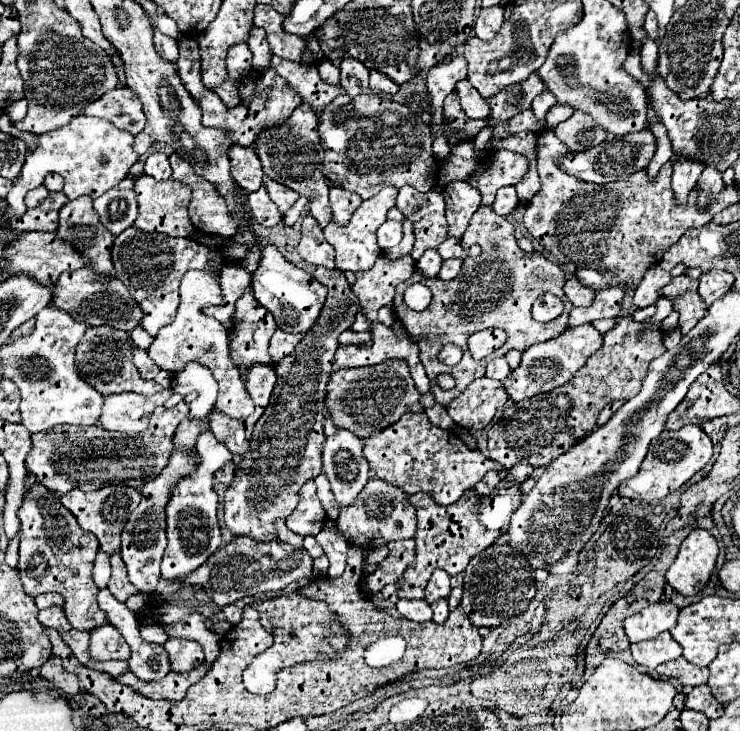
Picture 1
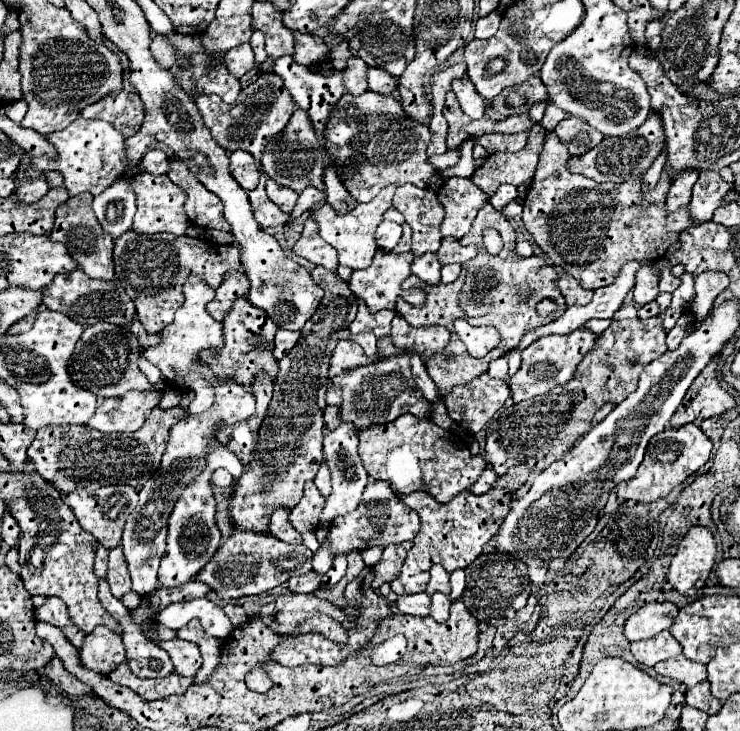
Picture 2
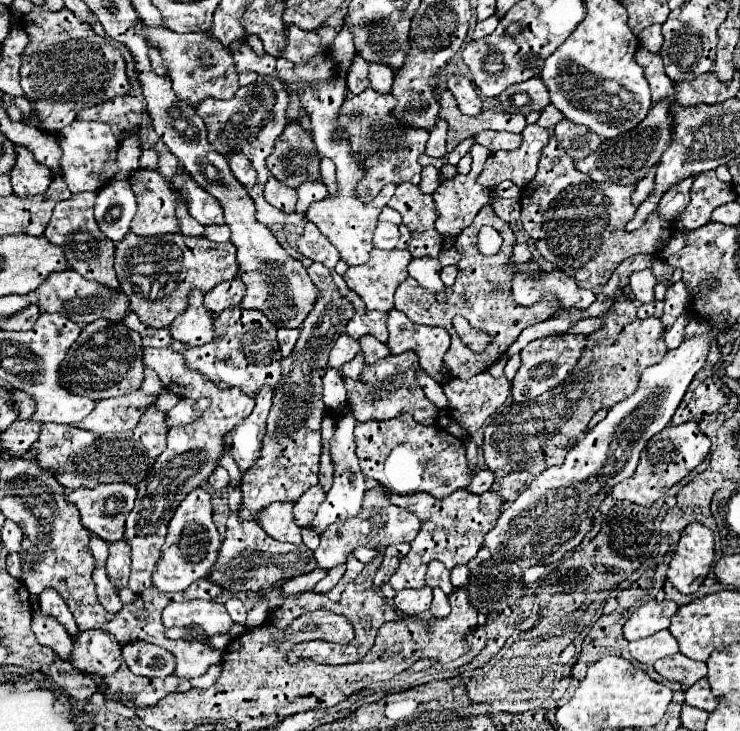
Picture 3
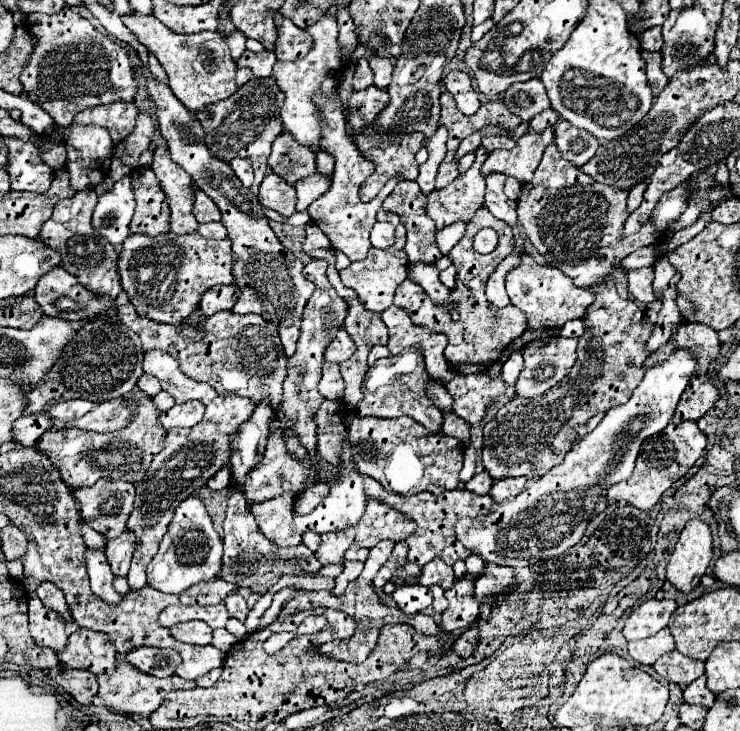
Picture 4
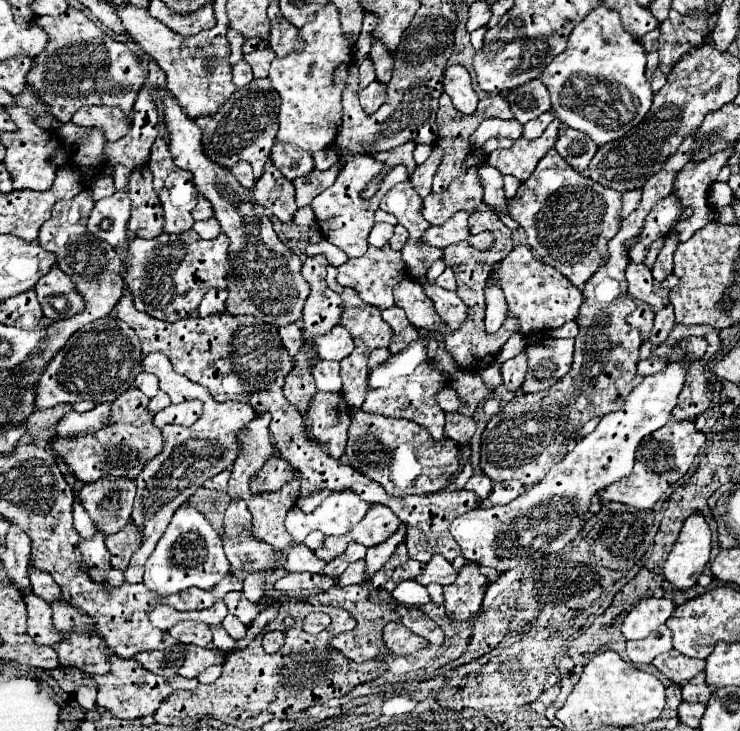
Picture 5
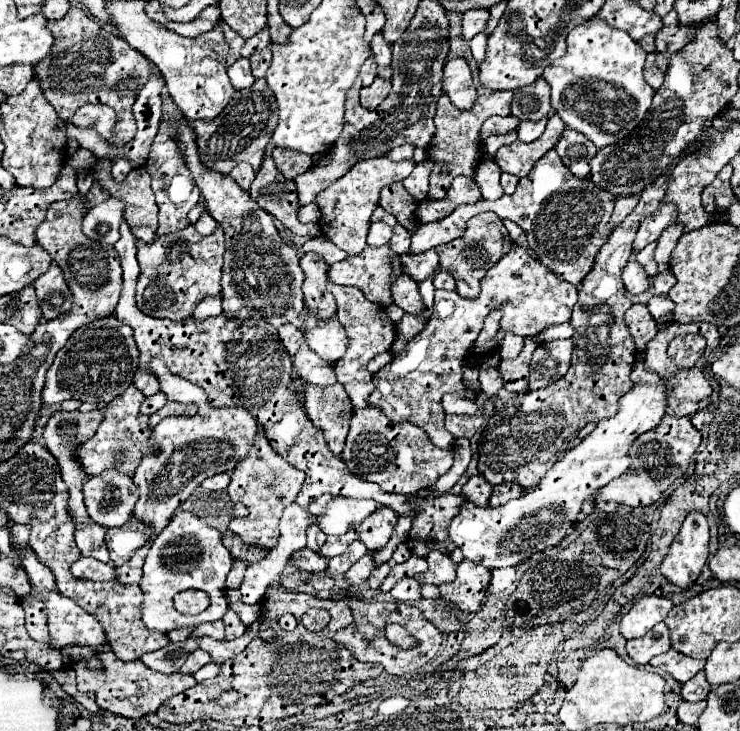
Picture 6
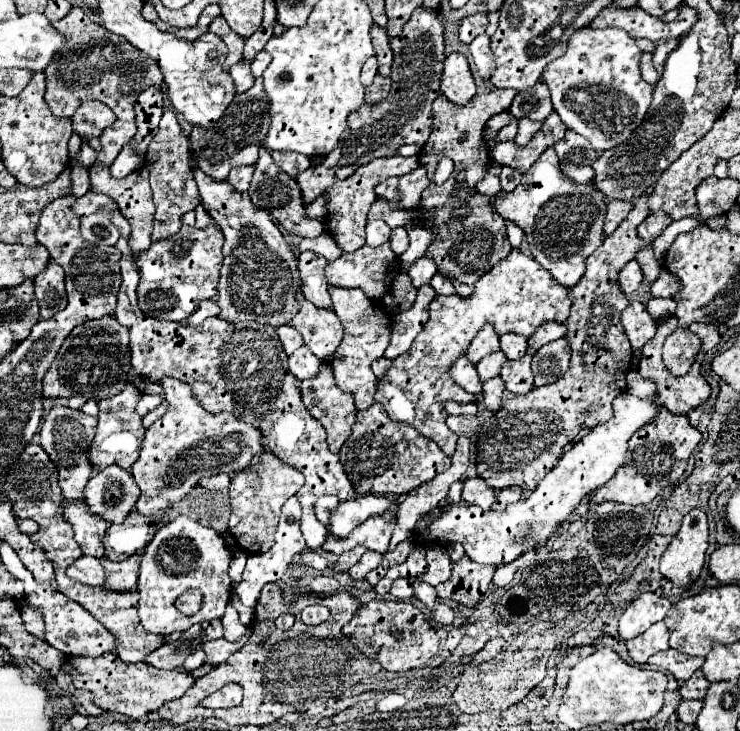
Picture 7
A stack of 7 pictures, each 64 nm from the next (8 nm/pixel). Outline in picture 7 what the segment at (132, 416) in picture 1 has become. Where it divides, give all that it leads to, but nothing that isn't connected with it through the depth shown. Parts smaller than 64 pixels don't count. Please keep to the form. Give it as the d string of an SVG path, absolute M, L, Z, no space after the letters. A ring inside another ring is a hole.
M54 406L40 428L40 446L52 458L58 470L58 482L62 486L62 494L68 500L84 500L84 486L94 476L96 468L90 462L90 444L96 432L96 418L84 414L82 410L72 410L68 406Z

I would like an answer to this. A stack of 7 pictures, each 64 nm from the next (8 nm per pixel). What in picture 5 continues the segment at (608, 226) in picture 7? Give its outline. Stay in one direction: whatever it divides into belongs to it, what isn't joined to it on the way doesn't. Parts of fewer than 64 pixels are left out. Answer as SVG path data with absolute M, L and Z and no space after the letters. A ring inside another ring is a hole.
M632 190L632 192L626 192L622 196L622 210L620 210L620 218L626 218L630 212L636 210L640 202L640 190Z

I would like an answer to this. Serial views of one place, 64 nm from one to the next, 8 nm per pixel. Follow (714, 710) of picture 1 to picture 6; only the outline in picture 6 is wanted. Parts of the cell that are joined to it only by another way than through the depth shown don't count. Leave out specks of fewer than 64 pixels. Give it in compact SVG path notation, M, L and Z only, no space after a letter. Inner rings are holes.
M700 670L694 678L690 678L688 682L682 684L682 698L688 702L698 702L698 700L706 700L708 692L712 690L712 686L708 684L708 680L704 678L704 672Z

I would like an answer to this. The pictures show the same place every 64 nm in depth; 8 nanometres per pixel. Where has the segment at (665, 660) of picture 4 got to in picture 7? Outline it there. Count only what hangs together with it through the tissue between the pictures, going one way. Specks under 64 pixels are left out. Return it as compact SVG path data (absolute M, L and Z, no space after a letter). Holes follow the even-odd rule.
M664 650L664 652L658 652L654 656L650 656L648 660L650 666L656 666L658 670L666 670L670 672L676 680L684 682L688 680L702 664L704 664L704 658L694 658L694 656L686 656L678 650Z

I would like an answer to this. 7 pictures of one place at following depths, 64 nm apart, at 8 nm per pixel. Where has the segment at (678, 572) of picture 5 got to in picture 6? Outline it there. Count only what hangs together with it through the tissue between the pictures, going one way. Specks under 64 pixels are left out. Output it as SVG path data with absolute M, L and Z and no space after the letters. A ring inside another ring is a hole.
M690 512L668 548L660 572L680 588L696 582L708 560L708 538L706 516L700 512Z

